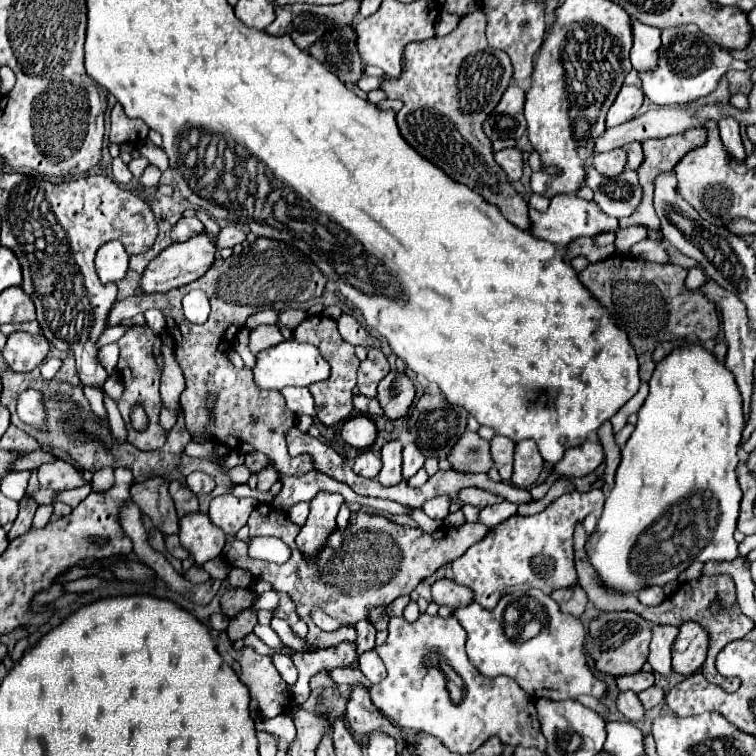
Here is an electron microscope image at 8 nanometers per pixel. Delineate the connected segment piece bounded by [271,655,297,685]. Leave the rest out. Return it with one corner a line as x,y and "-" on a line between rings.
273,655
271,659
273,659
275,667
279,669
281,677
283,677
289,685
293,685
293,683
297,681
297,667
293,665
293,661
291,661
289,657
285,657
285,655

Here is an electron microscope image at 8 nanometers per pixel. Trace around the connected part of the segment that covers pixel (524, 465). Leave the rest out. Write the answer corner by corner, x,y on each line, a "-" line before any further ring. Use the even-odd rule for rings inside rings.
531,439
519,441
515,445
515,463
513,463
511,483
517,487
529,487
537,481
541,469
543,469
543,459
539,459
539,451
535,443
531,443

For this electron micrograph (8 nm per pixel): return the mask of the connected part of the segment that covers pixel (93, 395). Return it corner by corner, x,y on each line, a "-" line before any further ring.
83,385
83,393
85,393
87,401
91,403
93,413
99,415
99,417
107,417
107,411
105,411
105,405
103,405
103,391
97,389
97,387
87,387
87,385

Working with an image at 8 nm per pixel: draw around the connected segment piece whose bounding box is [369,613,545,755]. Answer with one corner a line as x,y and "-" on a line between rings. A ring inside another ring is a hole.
427,613
421,615
415,623
407,623
403,617
389,619
389,637
381,647
375,647
379,657
387,667
387,677
371,687
371,701
373,705
393,719
397,725
409,731
423,731
429,733
441,743
459,755
467,755
477,751
489,737
499,737
505,745
523,745
523,747
537,747
539,751
545,749
545,739
539,727
537,709
533,699
513,681
507,677
485,677
481,675
465,653
465,631
459,627
459,621
451,615
449,619
443,617
429,617

